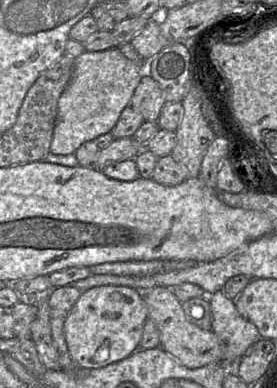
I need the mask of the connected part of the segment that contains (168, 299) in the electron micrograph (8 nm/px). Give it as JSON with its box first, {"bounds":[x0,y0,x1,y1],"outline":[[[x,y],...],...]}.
{"bounds":[142,286,223,369],"outline":[[[156,286],[146,291],[142,291],[148,308],[148,318],[157,326],[160,333],[160,347],[179,363],[187,368],[196,369],[206,366],[210,363],[223,363],[222,352],[219,340],[212,330],[205,330],[192,324],[185,316],[180,302],[172,289],[165,286]]]}

